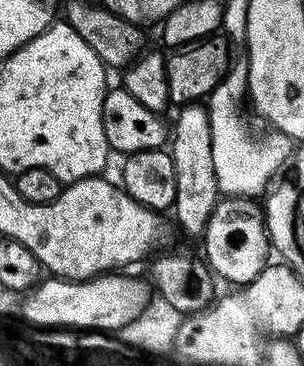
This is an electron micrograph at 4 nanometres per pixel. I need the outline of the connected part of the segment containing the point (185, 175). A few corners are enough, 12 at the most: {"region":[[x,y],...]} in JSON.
{"region":[[187,102],[172,122],[172,214],[201,237],[220,201],[210,111]]}

